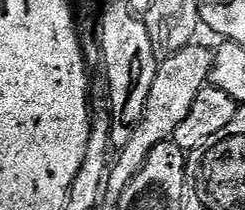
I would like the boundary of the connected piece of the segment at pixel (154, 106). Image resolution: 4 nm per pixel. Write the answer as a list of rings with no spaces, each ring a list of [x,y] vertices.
[[[200,43],[187,45],[179,52],[168,54],[159,64],[159,69],[149,93],[148,102],[141,123],[131,133],[129,143],[118,150],[117,160],[111,171],[110,188],[126,190],[131,180],[145,167],[149,153],[157,143],[174,138],[177,127],[189,115],[189,107],[193,107],[193,100],[206,88],[210,80],[210,73],[214,65],[214,52]]]

